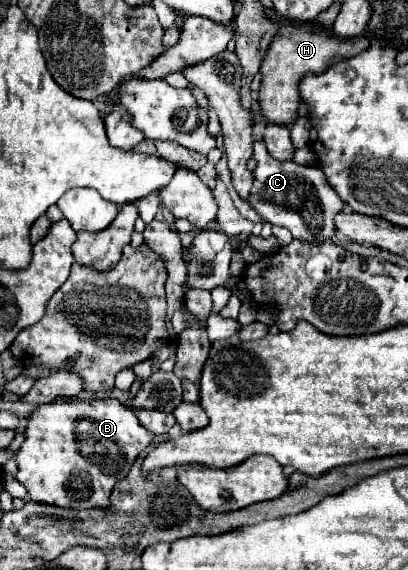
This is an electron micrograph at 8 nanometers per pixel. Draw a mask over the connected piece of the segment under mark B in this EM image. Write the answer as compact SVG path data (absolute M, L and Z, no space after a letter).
M57 399L53 403L45 403L39 405L37 411L27 419L27 431L25 431L25 441L21 445L21 449L17 451L17 465L19 465L19 473L17 473L17 481L25 485L29 499L37 501L37 503L45 503L45 505L57 505L57 507L65 507L65 509L109 509L111 505L111 491L117 485L117 481L121 481L123 477L129 475L131 465L135 463L135 459L141 455L143 449L147 449L153 443L153 435L149 435L149 431L145 431L145 427L141 427L141 423L137 421L137 417L133 415L131 409L123 407L117 399L101 399L101 401L91 401L89 405L83 401L65 401L65 399Z

